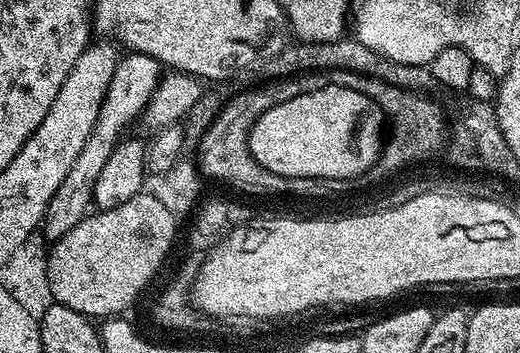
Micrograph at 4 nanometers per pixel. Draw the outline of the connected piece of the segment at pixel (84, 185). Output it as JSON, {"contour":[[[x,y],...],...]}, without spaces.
{"contour":[[[131,52],[120,57],[116,62],[113,80],[109,82],[105,100],[101,104],[101,112],[97,114],[97,124],[93,126],[89,140],[85,140],[85,148],[81,148],[81,156],[73,160],[73,168],[69,168],[69,176],[61,180],[61,188],[53,192],[53,200],[49,200],[47,205],[41,234],[48,238],[48,243],[54,244],[92,213],[97,176],[101,176],[101,168],[105,168],[116,146],[124,141],[126,134],[123,133],[126,132],[131,121],[134,118],[136,121],[142,115],[143,109],[147,107],[157,88],[160,77],[161,67],[157,60],[153,60],[153,56]]]}

